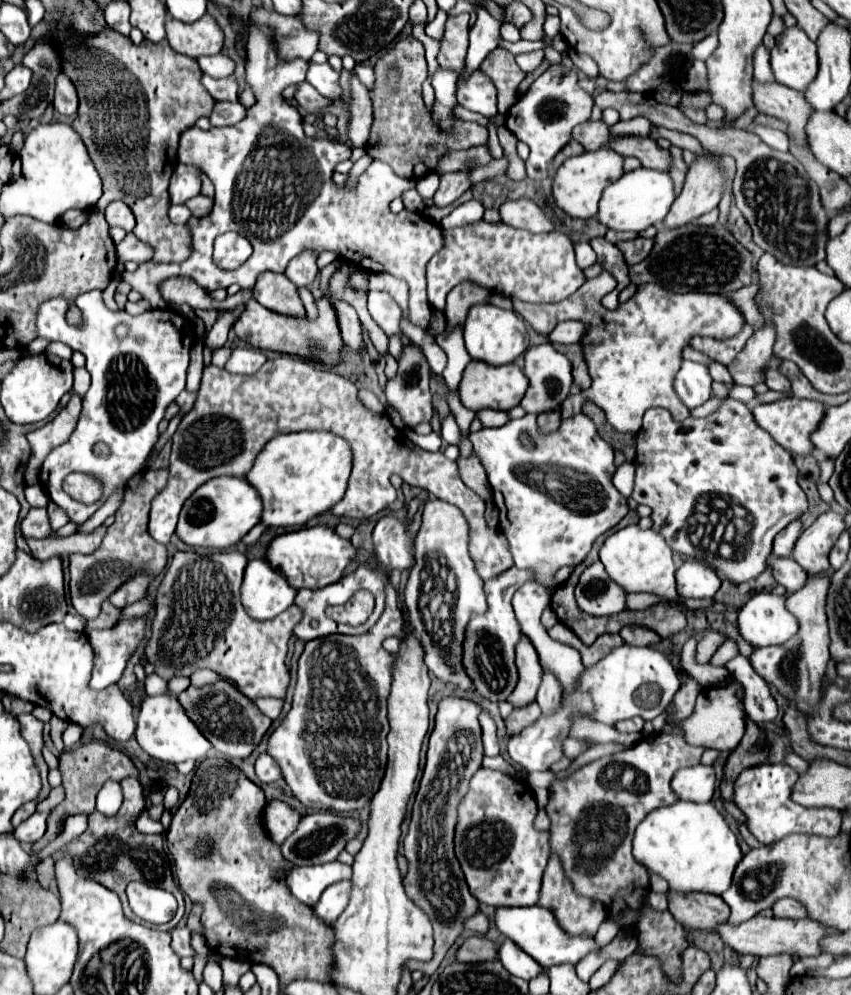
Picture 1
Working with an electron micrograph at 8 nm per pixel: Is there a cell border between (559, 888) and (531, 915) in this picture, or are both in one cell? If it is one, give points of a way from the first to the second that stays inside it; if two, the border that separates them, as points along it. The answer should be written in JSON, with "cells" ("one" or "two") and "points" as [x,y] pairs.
{"cells":"two","points":[[537,905],[553,912],[556,920],[558,920],[558,924],[571,935],[586,933],[587,935],[595,936]]}

